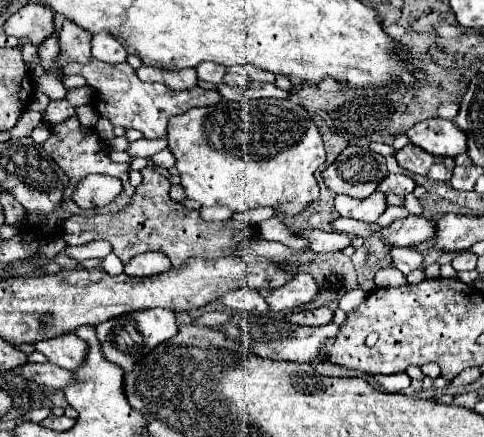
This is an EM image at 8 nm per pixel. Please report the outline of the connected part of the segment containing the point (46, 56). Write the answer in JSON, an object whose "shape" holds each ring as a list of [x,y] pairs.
{"shape":[[[56,33],[52,37],[46,39],[46,43],[42,43],[42,47],[38,47],[38,55],[40,55],[40,65],[44,67],[44,71],[54,71],[56,65],[56,55],[58,55],[58,41],[56,41]]]}

